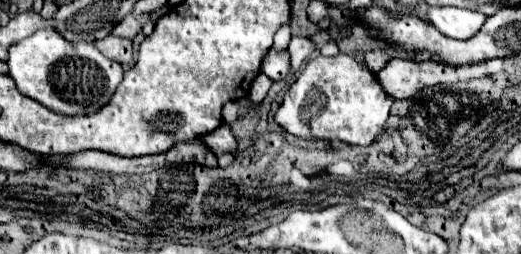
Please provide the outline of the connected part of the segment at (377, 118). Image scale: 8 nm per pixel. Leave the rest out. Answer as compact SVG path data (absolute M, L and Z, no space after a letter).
M340 53L338 57L318 55L306 63L306 69L290 85L280 109L274 113L274 121L280 127L284 127L288 133L300 139L324 139L324 141L338 139L350 145L370 145L384 131L390 105L392 105L392 99L390 95L386 95L386 91L382 91L382 85L378 83L376 75L370 73L354 57L344 55L344 53Z

